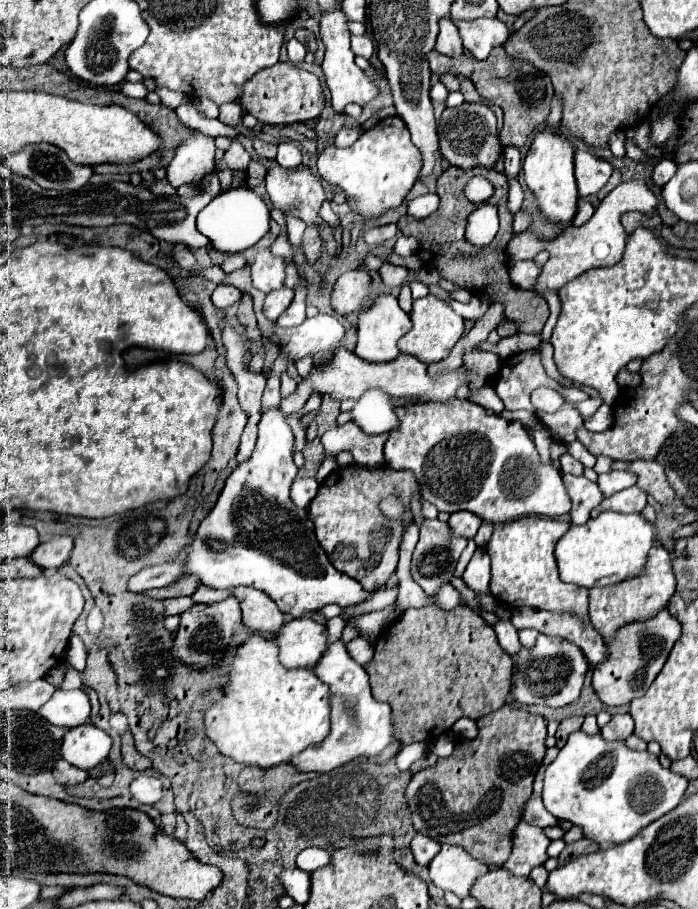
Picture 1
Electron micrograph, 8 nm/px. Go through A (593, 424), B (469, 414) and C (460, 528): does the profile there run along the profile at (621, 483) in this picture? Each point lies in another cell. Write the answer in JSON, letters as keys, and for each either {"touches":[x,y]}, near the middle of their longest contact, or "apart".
{"A":"apart","B":"apart","C":"apart"}

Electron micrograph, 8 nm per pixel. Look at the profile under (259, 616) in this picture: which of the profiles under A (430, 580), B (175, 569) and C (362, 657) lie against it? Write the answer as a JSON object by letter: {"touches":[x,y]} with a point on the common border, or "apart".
{"A":"apart","B":"apart","C":"apart"}

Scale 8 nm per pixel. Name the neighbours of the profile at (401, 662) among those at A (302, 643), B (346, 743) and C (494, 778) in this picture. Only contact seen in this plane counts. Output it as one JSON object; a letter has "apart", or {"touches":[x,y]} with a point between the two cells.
{"A":"apart","B":{"touches":[381,701]},"C":{"touches":[490,712]}}

